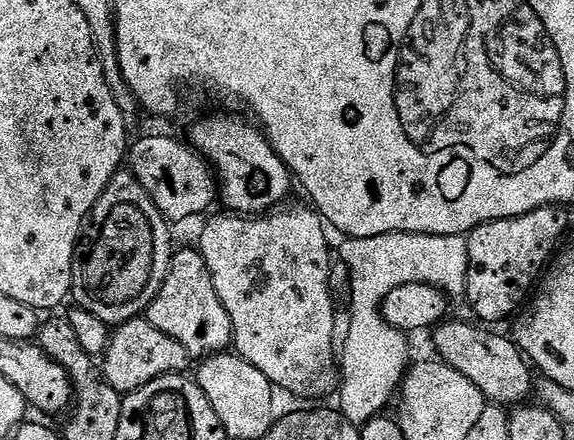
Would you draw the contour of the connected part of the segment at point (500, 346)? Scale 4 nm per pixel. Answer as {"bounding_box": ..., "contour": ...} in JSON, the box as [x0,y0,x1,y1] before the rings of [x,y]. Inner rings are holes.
{"bounding_box":[432,320,535,408],"contour":[[[445,320],[440,323],[432,331],[433,346],[437,349],[436,357],[444,362],[446,366],[455,368],[455,372],[463,372],[463,376],[467,376],[467,380],[471,380],[471,384],[475,384],[475,388],[479,388],[479,392],[483,392],[483,396],[490,403],[498,402],[501,406],[509,406],[508,408],[516,408],[530,401],[530,396],[534,393],[535,374],[531,369],[530,363],[524,354],[517,349],[517,343],[512,337],[504,338],[501,334],[488,334],[480,325],[472,326],[469,322],[449,322]]]}

